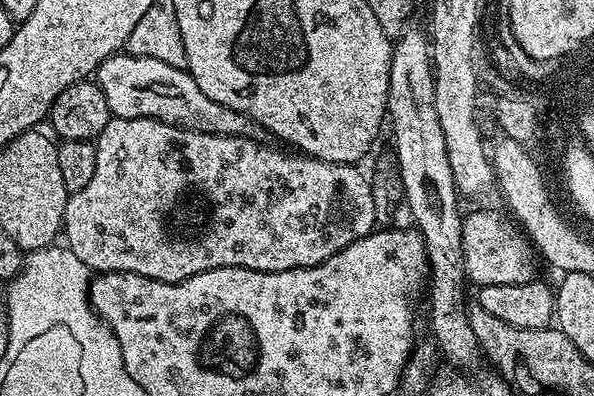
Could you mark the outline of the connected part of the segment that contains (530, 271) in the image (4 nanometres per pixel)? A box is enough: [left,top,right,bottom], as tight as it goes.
[463,211,536,288]

